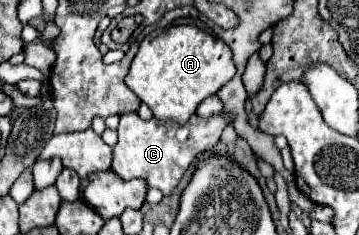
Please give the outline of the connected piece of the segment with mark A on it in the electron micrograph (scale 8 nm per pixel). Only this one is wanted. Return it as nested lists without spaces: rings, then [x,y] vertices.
[[[173,23],[140,43],[126,75],[126,85],[150,107],[156,121],[184,125],[196,113],[196,107],[206,97],[216,95],[234,73],[232,51],[220,37],[214,37],[214,33],[195,24]]]

